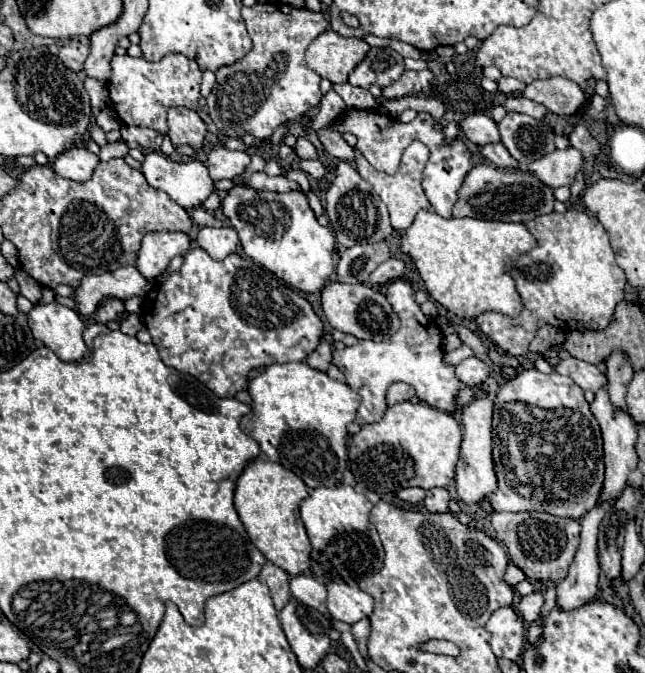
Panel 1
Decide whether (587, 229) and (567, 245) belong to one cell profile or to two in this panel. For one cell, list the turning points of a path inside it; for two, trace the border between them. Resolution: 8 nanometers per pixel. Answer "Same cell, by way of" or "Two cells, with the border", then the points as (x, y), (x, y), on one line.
Same cell, by way of (578, 247)

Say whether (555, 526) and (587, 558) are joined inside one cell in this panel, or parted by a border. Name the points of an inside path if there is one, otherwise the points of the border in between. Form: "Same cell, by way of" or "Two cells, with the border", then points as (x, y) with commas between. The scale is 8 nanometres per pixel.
Two cells, with the border (558, 583), (567, 577), (569, 567), (573, 563), (579, 548), (582, 531), (580, 520)

